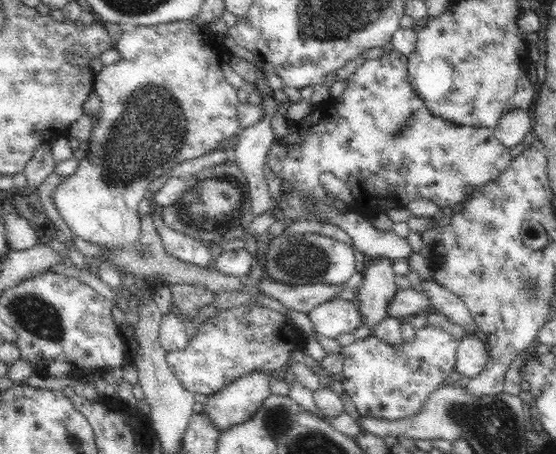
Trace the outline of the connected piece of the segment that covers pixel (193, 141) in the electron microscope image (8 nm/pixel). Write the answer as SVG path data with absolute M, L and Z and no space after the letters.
M176 20L155 26L140 26L121 33L115 49L120 58L103 66L94 75L94 91L101 98L101 108L94 117L88 150L77 169L56 186L50 195L71 233L89 242L113 249L135 247L141 255L141 215L138 204L145 198L150 183L157 176L169 174L179 162L199 158L217 148L221 141L238 134L237 91L221 71L219 39L205 26L193 21Z

